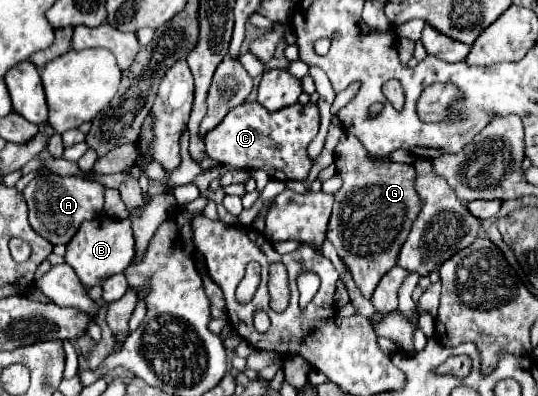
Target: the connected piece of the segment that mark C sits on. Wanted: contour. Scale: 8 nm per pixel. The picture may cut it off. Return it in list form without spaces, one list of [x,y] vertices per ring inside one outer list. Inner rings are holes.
[[[243,103],[229,111],[229,115],[205,135],[205,149],[211,159],[221,165],[233,165],[241,169],[265,169],[271,179],[277,181],[303,181],[311,169],[307,145],[319,133],[319,111],[315,103],[295,103],[291,107],[269,113],[259,105]]]

